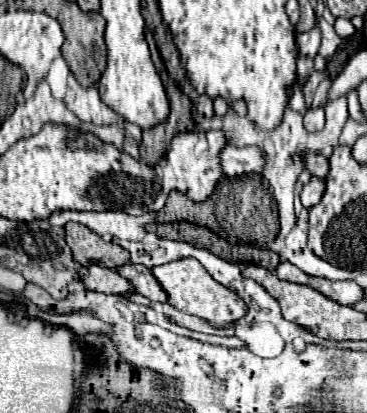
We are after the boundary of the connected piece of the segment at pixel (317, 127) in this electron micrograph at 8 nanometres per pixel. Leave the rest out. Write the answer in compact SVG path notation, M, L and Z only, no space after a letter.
M311 107L305 111L305 129L307 131L323 131L325 127L325 113L323 107Z

